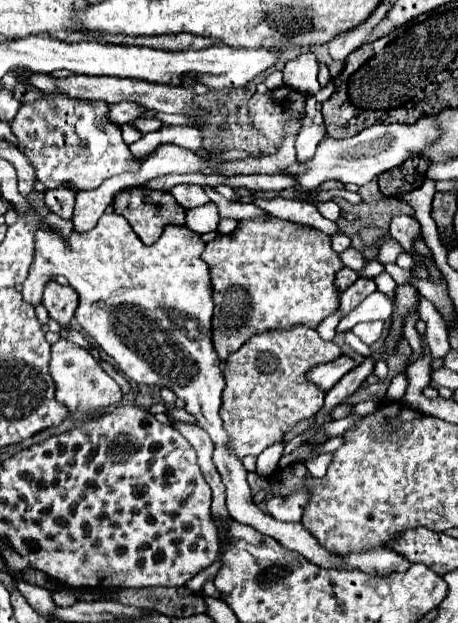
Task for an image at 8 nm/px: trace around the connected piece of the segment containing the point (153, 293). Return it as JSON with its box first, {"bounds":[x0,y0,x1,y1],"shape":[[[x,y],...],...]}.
{"bounds":[22,213,409,575],"shape":[[[103,213],[97,227],[87,233],[73,233],[67,241],[59,233],[51,231],[39,231],[37,235],[37,255],[29,269],[29,276],[25,279],[22,296],[25,301],[36,307],[42,301],[44,286],[51,277],[65,275],[69,279],[69,285],[79,293],[79,307],[75,313],[77,323],[83,327],[83,331],[93,337],[99,347],[113,357],[121,373],[125,377],[145,383],[145,385],[157,385],[157,387],[169,387],[179,399],[185,401],[185,409],[197,417],[197,425],[205,429],[215,443],[213,463],[217,465],[221,479],[227,487],[227,509],[231,517],[239,523],[247,523],[261,531],[263,535],[275,539],[283,547],[303,555],[311,563],[319,567],[335,567],[335,569],[359,569],[369,575],[389,575],[389,573],[401,573],[409,569],[409,561],[385,547],[369,549],[361,553],[349,553],[349,555],[335,555],[331,551],[325,551],[313,533],[309,533],[301,523],[285,523],[277,521],[271,515],[263,513],[251,497],[249,485],[247,485],[247,473],[243,469],[243,463],[239,459],[231,459],[227,455],[227,433],[223,431],[223,421],[219,419],[219,403],[223,393],[223,375],[221,375],[221,363],[215,355],[215,349],[211,347],[211,317],[213,317],[213,297],[211,297],[211,281],[209,281],[209,267],[201,261],[205,243],[199,239],[199,235],[187,227],[167,227],[159,241],[151,247],[139,243],[139,237],[117,213]]]}

